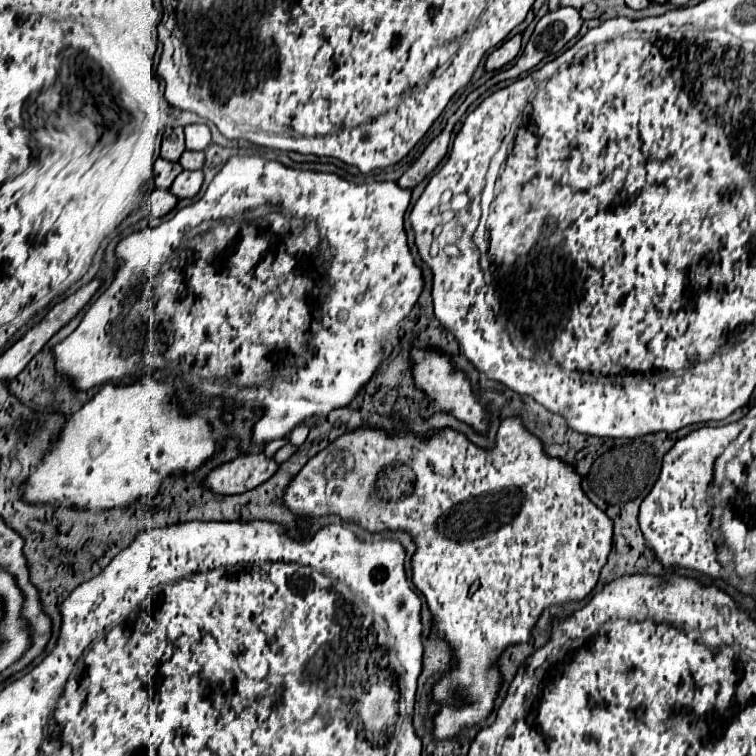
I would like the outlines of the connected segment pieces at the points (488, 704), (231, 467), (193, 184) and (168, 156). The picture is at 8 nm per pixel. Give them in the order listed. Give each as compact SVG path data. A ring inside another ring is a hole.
M506 418L500 424L492 450L470 444L466 436L450 428L430 440L420 440L412 434L388 436L380 430L344 434L328 450L308 460L292 480L292 486L288 486L284 504L296 514L338 514L344 520L354 520L368 532L406 530L412 534L418 546L412 558L412 582L424 594L434 614L434 628L444 632L446 642L454 648L452 670L434 686L434 696L442 702L442 710L434 718L434 734L438 738L452 738L458 730L488 718L500 688L500 674L494 666L496 658L508 644L530 638L544 608L588 596L612 548L612 520L584 498L580 478L564 462L544 458L540 442L522 426L520 418ZM392 462L412 468L416 474L414 490L398 500L380 500L374 494L376 480ZM456 692L466 696L470 704L456 708Z
M264 454L240 456L234 462L212 470L206 478L206 488L218 494L242 494L270 480L278 466L280 464L274 458L266 458Z
M184 170L184 172L178 174L178 178L174 180L170 192L172 192L174 196L178 196L178 198L194 198L194 196L200 192L202 180L204 180L202 170L196 170L196 172Z
M170 128L164 138L162 138L162 152L160 156L168 162L178 162L182 152L186 150L184 146L184 130L182 128Z

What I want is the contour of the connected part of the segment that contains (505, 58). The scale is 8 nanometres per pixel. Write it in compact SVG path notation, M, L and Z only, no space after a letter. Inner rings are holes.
M520 34L512 36L510 40L506 40L498 50L494 50L488 58L486 58L486 72L492 72L492 70L500 70L502 66L510 64L518 52L520 52Z

